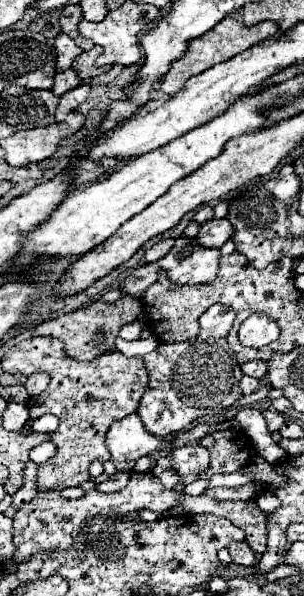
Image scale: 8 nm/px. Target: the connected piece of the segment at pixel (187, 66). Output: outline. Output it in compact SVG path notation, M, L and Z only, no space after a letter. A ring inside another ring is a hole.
M227 16L227 18L221 20L215 28L211 28L209 32L205 32L205 34L199 36L199 38L193 38L193 40L187 44L185 56L183 56L181 60L177 60L177 62L171 66L171 70L163 76L163 80L161 80L161 90L163 90L165 94L173 96L173 94L177 94L177 92L183 88L183 84L185 84L191 76L197 76L197 72L205 72L207 68L211 68L211 66L215 66L215 64L219 64L219 62L223 62L223 60L233 58L235 54L239 54L239 52L251 48L253 44L259 44L261 40L273 38L277 32L279 32L279 26L277 26L275 22L261 22L261 24L245 26L245 24L237 22L235 18Z

